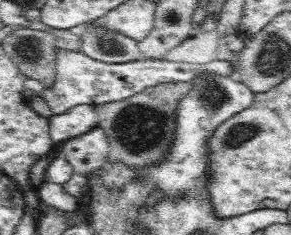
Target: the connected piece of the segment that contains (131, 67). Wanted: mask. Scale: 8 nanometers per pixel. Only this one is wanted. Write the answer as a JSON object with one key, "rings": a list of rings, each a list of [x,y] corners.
{"rings":[[[57,48],[56,50],[56,56],[55,59],[59,61],[59,63],[55,66],[56,76],[52,84],[52,88],[45,89],[44,91],[40,93],[35,94],[41,94],[44,99],[46,99],[47,104],[49,104],[50,107],[52,107],[53,114],[63,114],[64,112],[67,112],[69,108],[74,107],[76,105],[81,104],[87,104],[87,105],[101,105],[105,104],[109,101],[120,101],[126,98],[129,98],[130,96],[133,96],[134,94],[144,92],[147,88],[158,86],[159,84],[166,84],[166,83],[177,83],[177,82],[193,82],[195,78],[198,78],[202,75],[219,75],[219,76],[227,76],[227,77],[235,77],[235,66],[232,64],[232,62],[225,61],[225,60],[214,60],[209,63],[200,64],[198,67],[191,67],[187,63],[182,62],[175,62],[175,61],[167,61],[166,59],[147,59],[147,58],[141,58],[139,60],[133,61],[133,62],[126,62],[123,64],[109,64],[104,62],[99,62],[97,60],[93,60],[91,57],[88,57],[83,52],[77,52],[73,50],[65,50],[63,48]]]}

